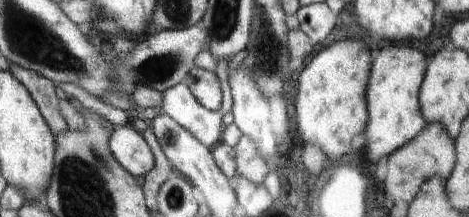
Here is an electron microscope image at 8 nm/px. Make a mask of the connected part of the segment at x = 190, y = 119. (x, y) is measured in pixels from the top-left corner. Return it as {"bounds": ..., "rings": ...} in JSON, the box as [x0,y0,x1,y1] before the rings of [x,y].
{"bounds":[162,57,233,149],"rings":[[[226,57],[226,59],[220,60],[216,69],[216,76],[218,76],[220,86],[222,87],[222,104],[218,111],[206,109],[201,103],[198,103],[198,100],[194,97],[188,85],[183,81],[168,88],[166,92],[162,92],[162,113],[168,115],[168,117],[172,117],[180,127],[188,129],[190,133],[194,134],[196,138],[199,138],[209,149],[212,149],[222,141],[224,128],[222,119],[226,113],[230,113],[233,106],[227,72],[232,58],[233,57]]]}

